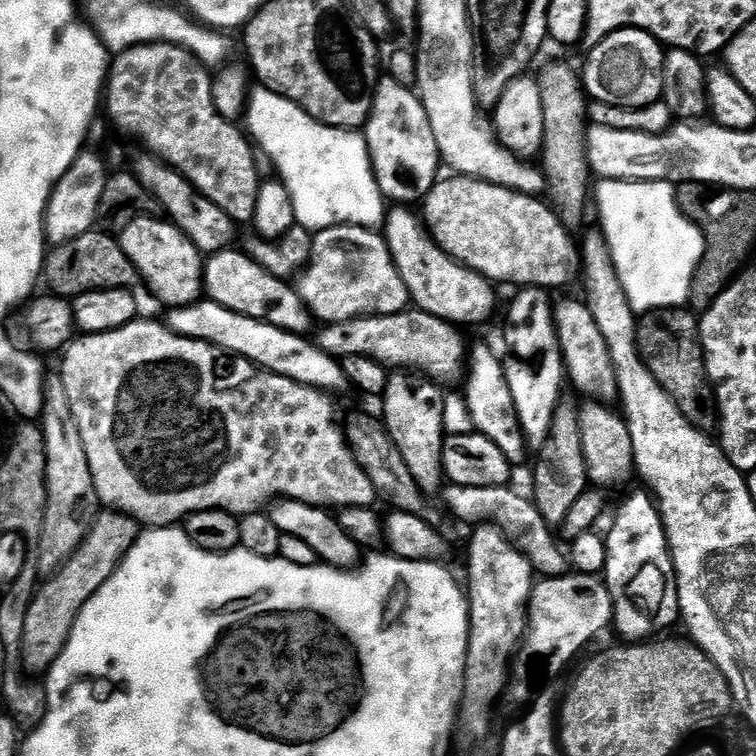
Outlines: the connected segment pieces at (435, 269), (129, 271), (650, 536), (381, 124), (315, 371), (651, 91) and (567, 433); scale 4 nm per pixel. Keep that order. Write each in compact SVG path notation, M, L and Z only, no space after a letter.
M396 206L387 213L382 225L382 235L388 242L388 249L396 263L398 274L408 287L411 303L421 312L429 312L449 322L469 320L476 324L484 320L496 308L496 292L493 281L475 272L466 264L461 264L436 241L436 237L411 212L411 207Z
M93 230L78 238L53 247L46 256L46 280L53 293L65 298L75 298L84 292L93 292L103 288L135 289L142 280L139 269L122 250L115 235L107 236L101 230Z
M647 491L636 492L624 500L624 505L612 520L612 529L606 532L608 553L602 573L614 605L614 628L628 636L626 638L646 638L658 628L666 628L681 619L680 599L676 589L676 571L672 565L672 551L668 549L668 535L664 529L664 519L653 497Z
M391 78L381 79L376 86L372 113L366 125L369 154L377 182L385 197L392 202L412 202L427 197L441 175L442 159L434 138L432 123L424 102L407 83Z
M201 298L194 304L173 307L169 312L172 313L166 317L166 323L178 335L215 344L217 348L222 348L226 352L246 357L267 371L290 376L303 384L326 388L331 388L330 386L339 380L345 379L341 361L321 350L319 343L312 341L311 344L307 340L309 338L307 335L288 332L285 328L268 324L265 320L243 316L207 298Z
M619 28L617 32L612 32L605 40L598 42L598 46L594 46L587 53L588 61L584 64L584 72L582 70L582 83L585 93L593 101L596 102L607 102L612 106L619 106L621 108L641 108L642 106L648 106L650 104L657 103L661 99L660 96L664 92L664 72L666 73L666 48L665 45L661 44L656 37L652 36L646 30L641 28Z
M561 402L558 405L554 422L550 426L550 434L543 446L538 449L537 456L540 457L536 460L536 473L532 476L531 499L549 526L563 525L571 507L590 484L586 458L582 450L580 414L575 403L572 405Z

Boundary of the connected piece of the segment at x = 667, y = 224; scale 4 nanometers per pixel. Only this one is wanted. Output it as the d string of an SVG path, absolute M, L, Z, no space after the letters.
M600 180L594 188L594 204L596 200L596 208L600 211L600 224L598 224L599 231L604 233L608 249L612 255L612 261L616 267L618 278L622 282L622 288L626 290L626 298L630 302L630 306L638 314L647 314L656 312L660 308L667 308L675 310L679 304L688 304L692 295L692 280L696 277L696 271L700 265L700 259L704 256L704 233L701 225L696 224L691 215L685 213L681 208L678 199L678 192L673 185L669 184L666 180Z

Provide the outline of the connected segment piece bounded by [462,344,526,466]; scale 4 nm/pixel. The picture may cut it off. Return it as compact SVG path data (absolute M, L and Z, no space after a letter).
M480 344L473 352L471 349L467 372L468 389L463 389L462 395L467 401L475 431L481 432L486 438L490 438L490 442L498 445L512 465L520 466L524 460L524 452L526 453L526 441L514 406L514 398L510 394L510 386L504 377L501 357L498 358L492 353L490 345Z

